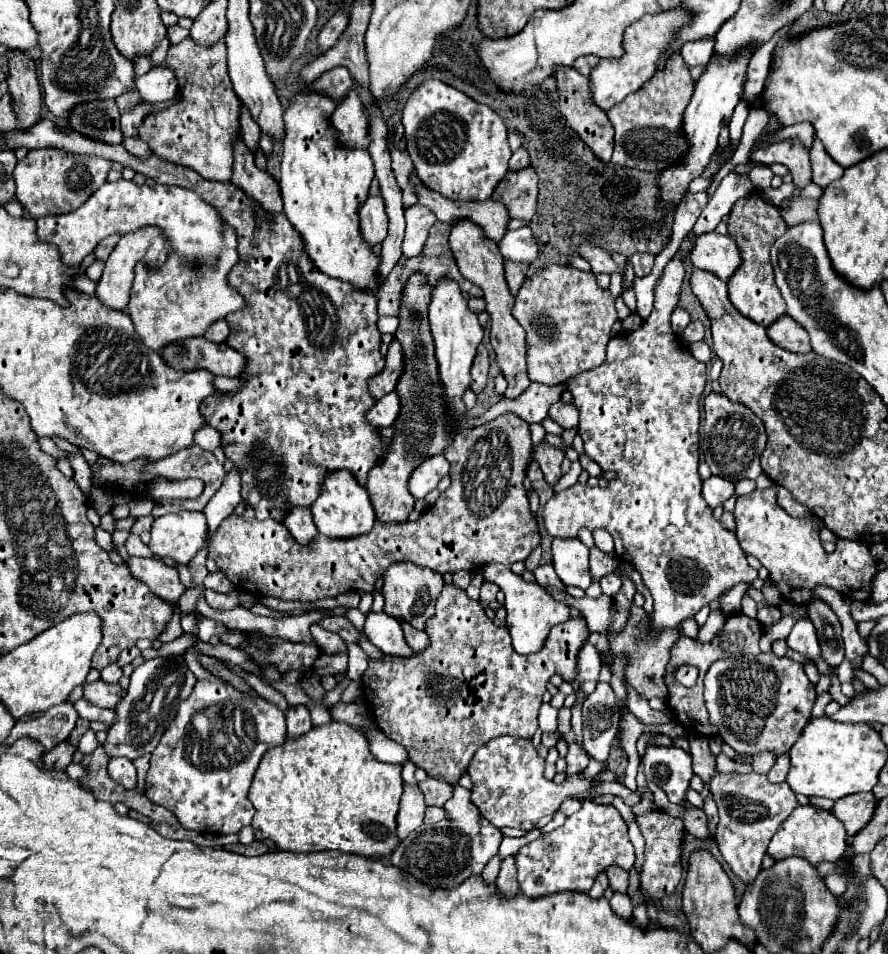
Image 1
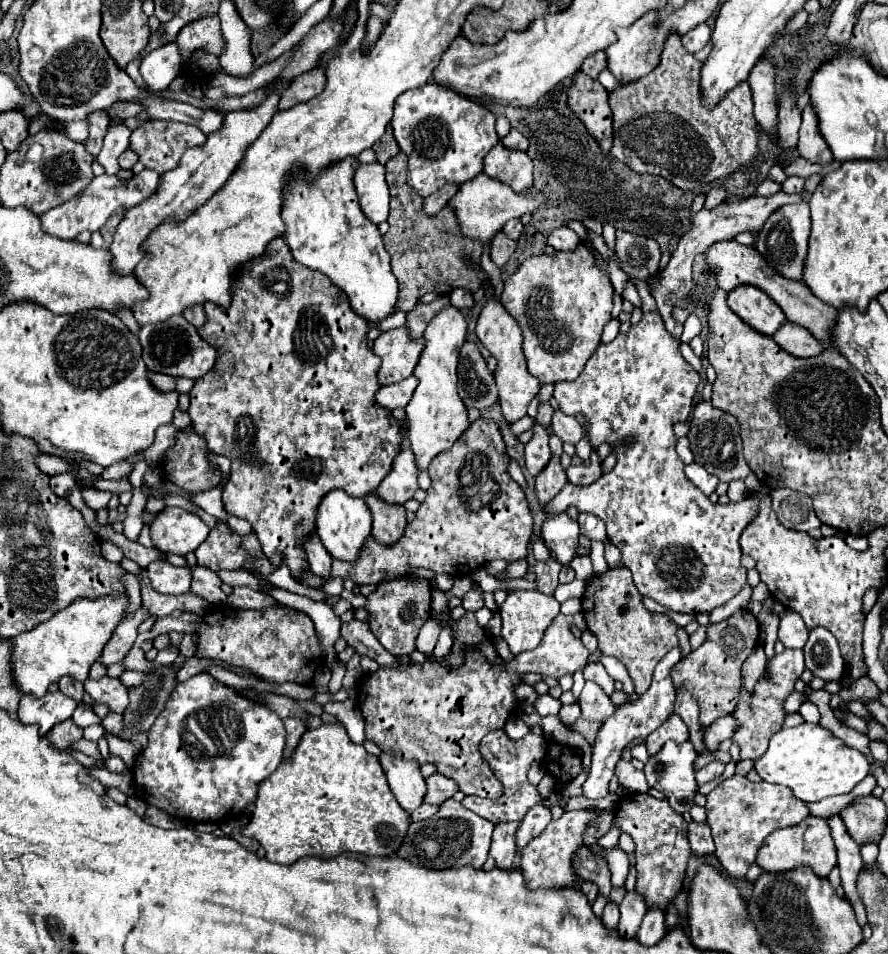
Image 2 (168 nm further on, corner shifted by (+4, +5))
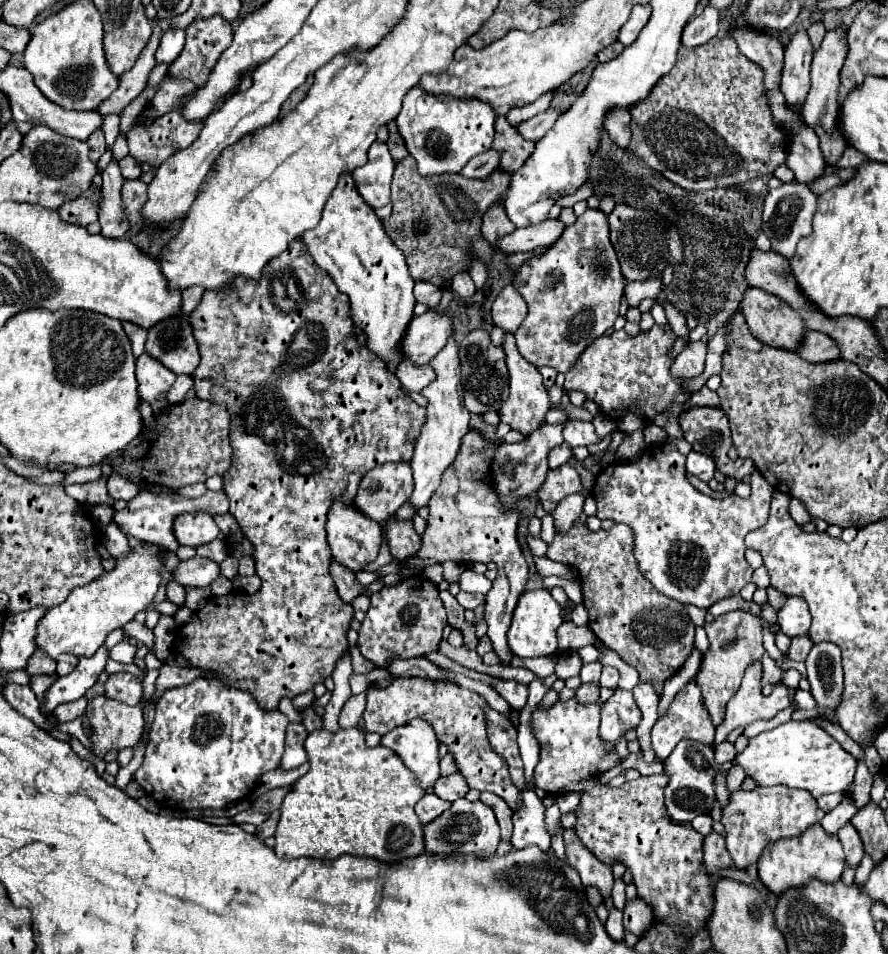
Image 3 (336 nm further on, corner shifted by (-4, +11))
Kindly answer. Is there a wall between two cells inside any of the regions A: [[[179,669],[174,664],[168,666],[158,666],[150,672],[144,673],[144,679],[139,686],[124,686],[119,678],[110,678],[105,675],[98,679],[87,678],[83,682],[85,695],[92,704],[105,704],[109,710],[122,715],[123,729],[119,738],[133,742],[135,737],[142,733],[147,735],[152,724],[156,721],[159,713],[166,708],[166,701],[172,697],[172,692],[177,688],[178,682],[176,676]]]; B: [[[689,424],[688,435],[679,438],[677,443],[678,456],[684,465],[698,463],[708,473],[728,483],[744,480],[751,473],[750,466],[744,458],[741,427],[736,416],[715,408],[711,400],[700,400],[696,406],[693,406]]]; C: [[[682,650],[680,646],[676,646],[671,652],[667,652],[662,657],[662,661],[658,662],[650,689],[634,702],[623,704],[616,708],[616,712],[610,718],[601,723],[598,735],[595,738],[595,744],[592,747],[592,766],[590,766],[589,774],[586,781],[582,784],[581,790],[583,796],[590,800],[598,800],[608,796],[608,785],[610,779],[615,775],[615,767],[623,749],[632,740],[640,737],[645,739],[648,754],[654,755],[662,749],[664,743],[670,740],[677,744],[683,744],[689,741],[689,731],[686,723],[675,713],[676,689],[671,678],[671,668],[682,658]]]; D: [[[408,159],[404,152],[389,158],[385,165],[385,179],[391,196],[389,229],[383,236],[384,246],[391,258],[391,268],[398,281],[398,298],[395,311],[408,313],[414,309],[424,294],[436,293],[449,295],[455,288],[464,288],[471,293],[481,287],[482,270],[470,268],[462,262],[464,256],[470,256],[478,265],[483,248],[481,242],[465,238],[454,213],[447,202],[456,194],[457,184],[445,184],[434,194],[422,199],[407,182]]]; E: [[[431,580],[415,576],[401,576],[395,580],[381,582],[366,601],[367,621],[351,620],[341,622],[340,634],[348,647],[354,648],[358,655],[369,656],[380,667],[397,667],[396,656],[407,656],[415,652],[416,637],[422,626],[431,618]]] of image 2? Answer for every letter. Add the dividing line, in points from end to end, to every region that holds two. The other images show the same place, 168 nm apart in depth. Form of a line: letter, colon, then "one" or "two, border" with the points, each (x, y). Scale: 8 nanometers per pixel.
A: two, border (128, 687), (128, 702), (124, 711), (120, 713)
B: two, border (687, 436), (686, 438), (689, 441), (689, 447), (695, 462)
C: two, border (674, 713), (660, 725), (644, 738)
D: two, border (423, 199), (422, 209), (428, 215), (433, 215), (442, 207), (446, 207)
E: two, border (367, 621), (366, 623), (373, 635), (394, 657)

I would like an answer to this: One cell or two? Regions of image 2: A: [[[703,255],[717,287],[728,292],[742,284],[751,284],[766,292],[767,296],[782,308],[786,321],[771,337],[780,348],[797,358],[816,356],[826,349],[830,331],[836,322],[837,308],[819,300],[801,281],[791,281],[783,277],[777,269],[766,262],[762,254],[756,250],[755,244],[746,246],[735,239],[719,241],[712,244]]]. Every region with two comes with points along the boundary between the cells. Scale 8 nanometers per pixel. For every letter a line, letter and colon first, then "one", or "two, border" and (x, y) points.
A: two, border (786, 320), (805, 327), (825, 346)

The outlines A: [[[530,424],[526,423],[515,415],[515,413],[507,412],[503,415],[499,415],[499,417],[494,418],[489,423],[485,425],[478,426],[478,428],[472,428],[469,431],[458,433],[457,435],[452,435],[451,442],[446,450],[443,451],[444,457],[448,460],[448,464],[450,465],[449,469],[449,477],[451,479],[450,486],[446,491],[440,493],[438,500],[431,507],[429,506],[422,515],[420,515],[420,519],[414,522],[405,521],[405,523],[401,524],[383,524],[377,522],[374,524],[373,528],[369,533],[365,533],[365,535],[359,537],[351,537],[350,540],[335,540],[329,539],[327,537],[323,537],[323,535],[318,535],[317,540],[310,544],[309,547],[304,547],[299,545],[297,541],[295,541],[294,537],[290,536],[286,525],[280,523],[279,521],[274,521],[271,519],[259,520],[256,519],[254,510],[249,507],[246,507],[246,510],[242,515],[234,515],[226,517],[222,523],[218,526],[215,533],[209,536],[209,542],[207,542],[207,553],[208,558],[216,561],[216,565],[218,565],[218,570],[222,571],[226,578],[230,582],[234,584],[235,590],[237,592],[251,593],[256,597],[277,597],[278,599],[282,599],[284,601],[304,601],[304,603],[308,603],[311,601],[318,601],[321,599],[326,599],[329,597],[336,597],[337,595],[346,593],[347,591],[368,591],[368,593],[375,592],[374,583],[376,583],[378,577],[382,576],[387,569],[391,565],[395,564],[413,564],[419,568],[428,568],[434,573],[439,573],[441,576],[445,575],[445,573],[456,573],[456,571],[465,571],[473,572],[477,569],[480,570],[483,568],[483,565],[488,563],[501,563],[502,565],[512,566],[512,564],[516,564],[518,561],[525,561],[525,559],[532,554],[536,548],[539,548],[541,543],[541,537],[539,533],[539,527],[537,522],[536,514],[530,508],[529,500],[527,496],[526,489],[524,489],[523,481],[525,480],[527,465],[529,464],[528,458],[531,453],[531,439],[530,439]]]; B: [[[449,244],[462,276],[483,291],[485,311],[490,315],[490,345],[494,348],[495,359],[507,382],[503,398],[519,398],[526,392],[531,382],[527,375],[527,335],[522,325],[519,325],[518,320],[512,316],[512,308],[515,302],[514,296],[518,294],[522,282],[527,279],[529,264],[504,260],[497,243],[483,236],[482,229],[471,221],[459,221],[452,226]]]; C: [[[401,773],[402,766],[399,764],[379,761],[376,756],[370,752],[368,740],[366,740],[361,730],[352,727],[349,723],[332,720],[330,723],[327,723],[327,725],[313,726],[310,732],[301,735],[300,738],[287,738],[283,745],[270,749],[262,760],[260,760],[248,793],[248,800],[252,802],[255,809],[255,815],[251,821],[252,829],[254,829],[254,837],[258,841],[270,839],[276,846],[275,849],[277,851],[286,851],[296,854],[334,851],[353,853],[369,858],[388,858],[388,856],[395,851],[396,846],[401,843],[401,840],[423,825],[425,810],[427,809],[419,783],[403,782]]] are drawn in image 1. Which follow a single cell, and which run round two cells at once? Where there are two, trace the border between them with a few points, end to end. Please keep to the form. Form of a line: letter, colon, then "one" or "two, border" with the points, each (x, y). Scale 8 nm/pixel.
A: one
B: two, border (504, 260), (502, 265), (504, 279), (509, 292), (513, 296)
C: two, border (403, 782), (396, 814), (396, 833), (401, 839)

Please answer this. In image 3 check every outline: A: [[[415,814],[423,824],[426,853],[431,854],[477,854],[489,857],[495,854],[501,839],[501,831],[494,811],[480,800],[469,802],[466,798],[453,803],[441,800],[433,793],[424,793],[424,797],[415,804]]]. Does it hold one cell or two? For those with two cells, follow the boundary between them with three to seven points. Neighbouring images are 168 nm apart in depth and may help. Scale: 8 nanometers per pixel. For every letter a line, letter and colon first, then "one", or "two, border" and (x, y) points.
A: two, border (451, 803), (450, 807), (444, 812), (423, 825)

